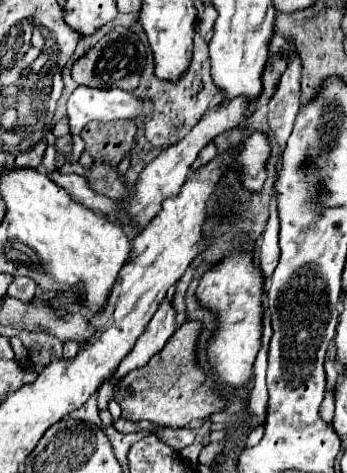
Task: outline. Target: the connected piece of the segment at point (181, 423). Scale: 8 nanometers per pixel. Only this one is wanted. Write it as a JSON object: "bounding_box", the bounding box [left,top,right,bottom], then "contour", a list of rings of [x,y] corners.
{"bounding_box":[115,321,223,429],"contour":[[[185,321],[145,367],[127,373],[119,381],[115,387],[115,401],[121,405],[127,421],[147,419],[159,427],[181,429],[195,419],[205,419],[223,409],[223,399],[215,395],[207,375],[195,363],[195,341],[199,337],[199,329],[201,323]]]}

